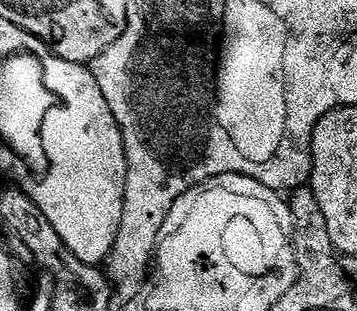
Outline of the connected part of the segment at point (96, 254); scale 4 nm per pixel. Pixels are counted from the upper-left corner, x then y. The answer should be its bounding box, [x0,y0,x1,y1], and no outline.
[32,54,126,266]

